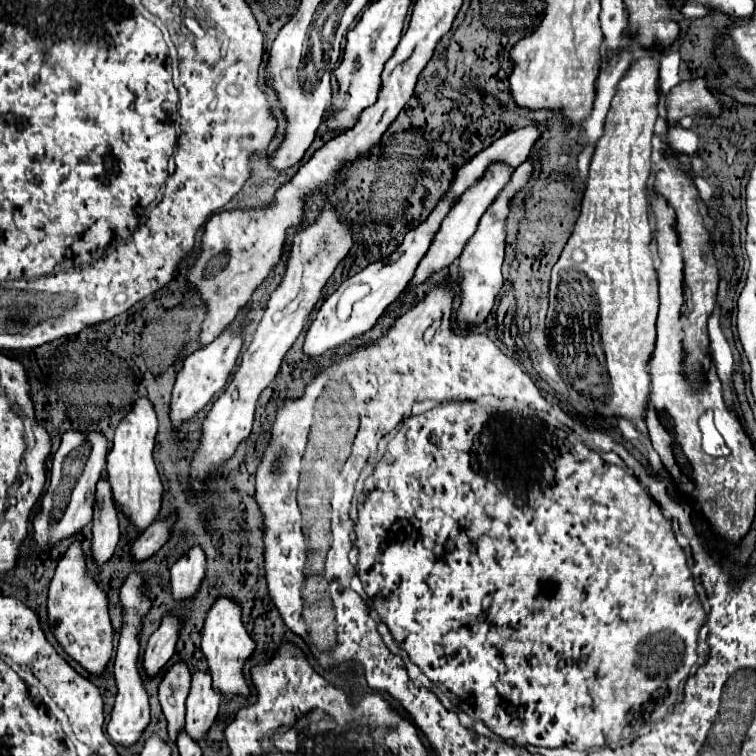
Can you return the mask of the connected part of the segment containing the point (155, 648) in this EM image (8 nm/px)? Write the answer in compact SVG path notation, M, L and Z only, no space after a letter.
M166 615L162 619L162 625L152 633L142 661L142 667L148 677L156 677L160 669L170 661L170 657L174 655L180 629L182 629L182 621L174 615Z

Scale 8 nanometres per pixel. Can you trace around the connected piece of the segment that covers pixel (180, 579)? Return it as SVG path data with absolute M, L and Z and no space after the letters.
M192 547L172 565L172 597L176 601L192 601L206 573L206 557L200 547Z

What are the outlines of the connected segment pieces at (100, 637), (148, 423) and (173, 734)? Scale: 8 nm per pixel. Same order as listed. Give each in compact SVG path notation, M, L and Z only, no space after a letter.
M74 541L56 567L56 575L48 591L48 621L54 627L52 635L62 645L64 653L80 663L90 675L102 677L112 657L112 625L108 617L106 593L92 581L86 569L82 543Z
M146 397L138 399L132 411L116 427L114 447L108 453L108 481L112 485L114 499L120 503L124 515L138 529L146 529L158 517L158 511L160 511L162 483L152 459L156 427L158 423L156 423L156 413L152 403Z
M176 663L160 681L158 699L168 721L170 741L176 743L178 735L184 731L184 703L190 691L190 671L186 663Z

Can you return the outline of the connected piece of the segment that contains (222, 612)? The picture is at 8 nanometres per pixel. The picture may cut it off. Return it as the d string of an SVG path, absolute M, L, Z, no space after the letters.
M220 597L216 601L216 605L212 605L212 609L208 611L204 631L202 631L202 651L208 659L212 687L214 687L214 691L222 693L222 697L226 701L230 701L234 695L250 697L250 687L244 679L242 667L244 667L246 659L252 657L254 649L256 649L256 643L252 641L252 637L248 635L248 631L244 629L242 621L240 621L240 605L232 599Z

